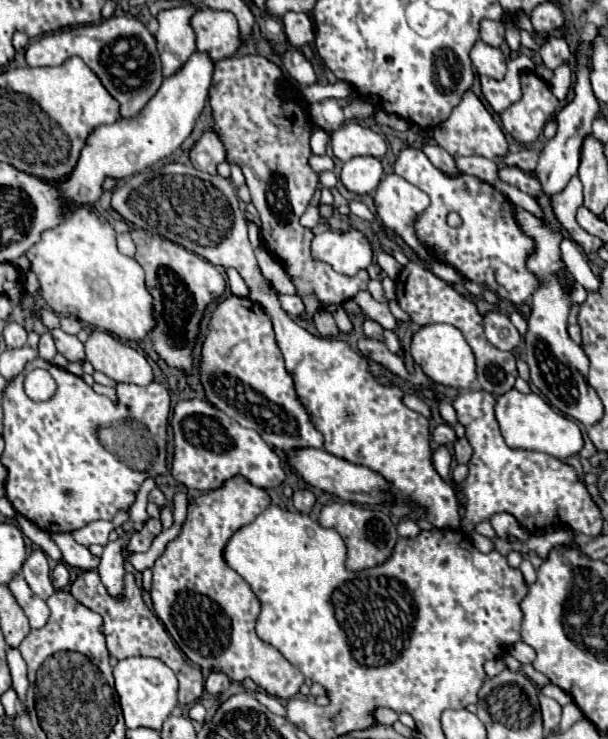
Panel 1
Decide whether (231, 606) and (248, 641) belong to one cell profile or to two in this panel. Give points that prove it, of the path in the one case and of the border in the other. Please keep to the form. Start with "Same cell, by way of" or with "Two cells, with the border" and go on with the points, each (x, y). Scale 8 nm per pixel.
Same cell, by way of (235, 624)

